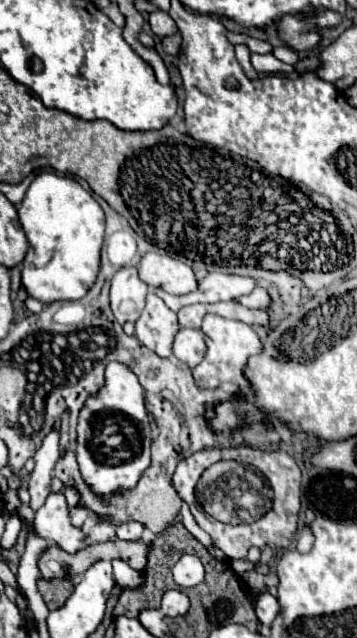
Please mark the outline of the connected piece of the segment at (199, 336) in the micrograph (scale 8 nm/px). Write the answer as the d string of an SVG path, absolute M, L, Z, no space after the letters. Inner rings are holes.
M181 328L175 336L175 344L173 344L173 354L185 362L189 368L195 368L203 356L205 356L205 340L203 340L203 332L201 330L187 330Z

